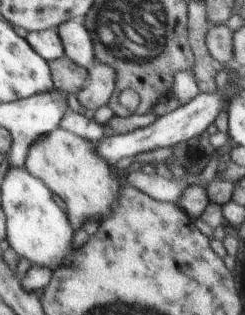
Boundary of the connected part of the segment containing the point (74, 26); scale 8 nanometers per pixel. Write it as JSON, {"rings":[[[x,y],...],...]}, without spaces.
{"rings":[[[81,19],[60,24],[58,31],[65,55],[71,62],[83,68],[90,68],[97,63],[92,38]]]}

